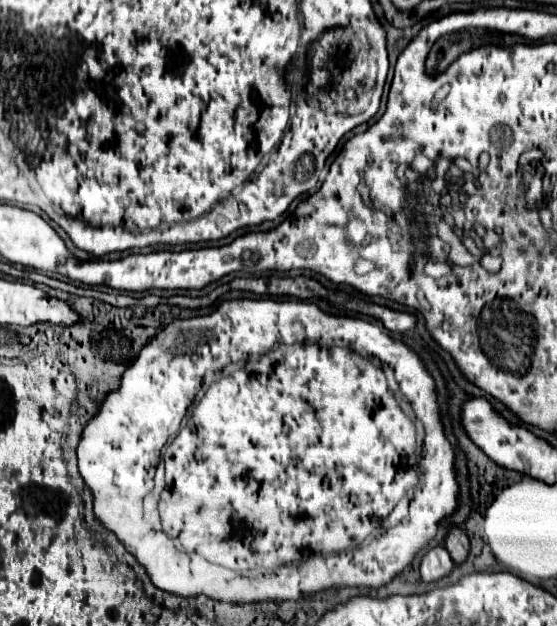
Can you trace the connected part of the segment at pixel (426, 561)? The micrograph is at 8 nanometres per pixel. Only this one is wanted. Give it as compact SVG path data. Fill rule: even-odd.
M435 547L425 553L421 561L421 579L425 583L435 583L453 571L453 561L445 547Z

